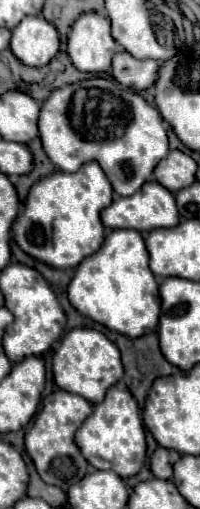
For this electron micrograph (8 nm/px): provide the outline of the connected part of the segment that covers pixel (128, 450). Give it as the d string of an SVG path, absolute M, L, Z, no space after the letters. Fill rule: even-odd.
M114 385L106 391L102 403L94 405L92 415L76 431L76 445L96 469L110 469L120 477L136 475L146 459L146 433L140 417L140 407L124 385Z

